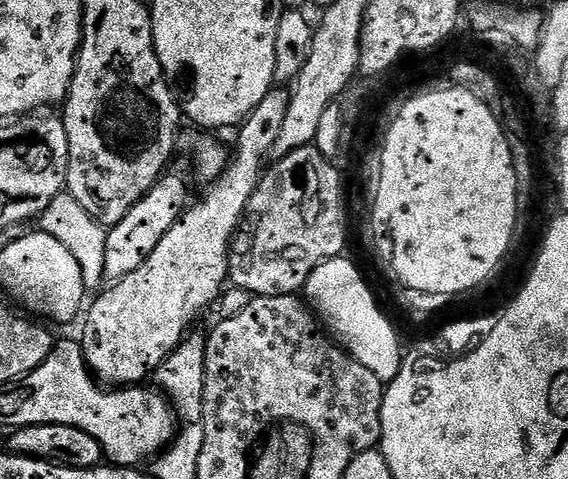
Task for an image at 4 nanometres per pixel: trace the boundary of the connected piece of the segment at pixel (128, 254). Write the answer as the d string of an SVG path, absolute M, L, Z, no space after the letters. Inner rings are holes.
M161 175L160 180L146 193L146 197L142 197L142 201L138 201L138 205L134 205L134 209L130 209L130 213L118 221L118 225L107 228L105 280L130 277L130 273L134 273L134 269L138 269L138 265L142 265L142 261L146 261L146 257L158 249L158 241L170 233L170 229L189 206L187 181L180 175Z

